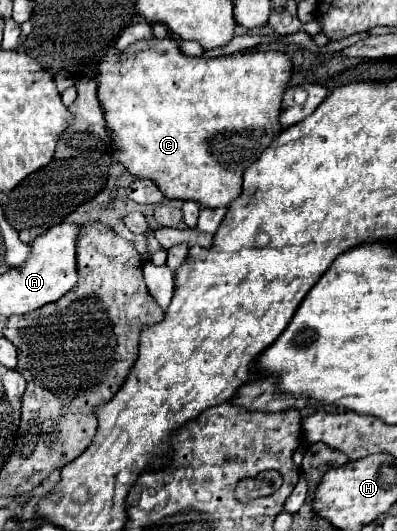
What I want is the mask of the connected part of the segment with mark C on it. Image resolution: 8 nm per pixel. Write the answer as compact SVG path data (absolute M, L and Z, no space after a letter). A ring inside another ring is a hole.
M170 37L166 39L152 39L152 41L140 41L126 51L118 49L108 49L96 63L94 67L94 77L98 83L98 101L102 105L104 117L106 117L106 127L110 133L110 147L112 147L112 159L118 161L120 165L126 167L126 171L136 177L136 179L150 179L158 185L158 189L168 197L168 199L180 199L180 201L196 201L200 205L208 207L220 207L228 205L238 195L242 193L242 173L248 165L252 165L260 153L272 143L274 135L282 131L278 117L280 117L280 103L282 95L288 87L292 73L292 61L286 53L282 51L236 51L232 55L220 55L220 57L188 57L180 51L178 43Z

